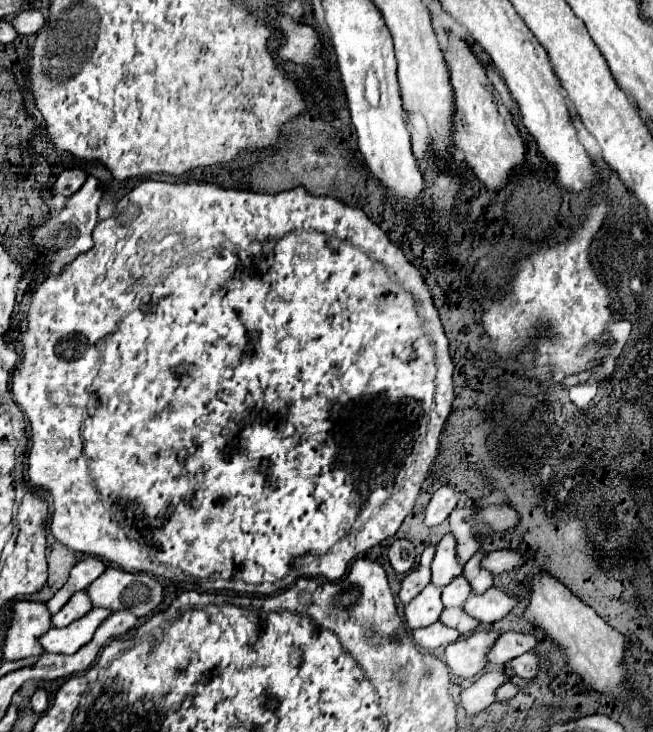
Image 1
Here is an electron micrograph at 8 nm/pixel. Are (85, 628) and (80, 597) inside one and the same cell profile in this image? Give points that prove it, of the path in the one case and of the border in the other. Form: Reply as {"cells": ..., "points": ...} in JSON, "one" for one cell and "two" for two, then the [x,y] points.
{"cells":"two","points":[[52,627],[62,628],[68,626],[69,624],[72,624],[75,620],[81,618],[81,616],[87,614],[87,612],[90,612],[94,607]]}

